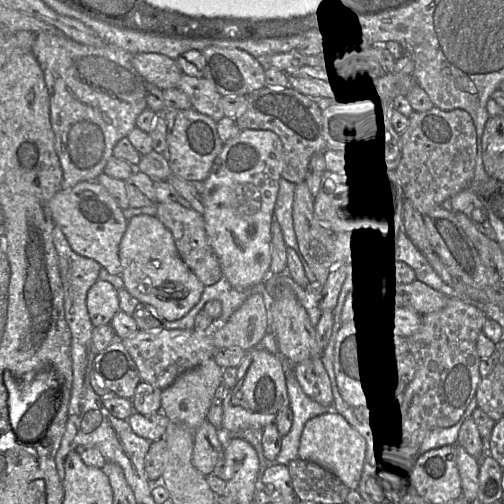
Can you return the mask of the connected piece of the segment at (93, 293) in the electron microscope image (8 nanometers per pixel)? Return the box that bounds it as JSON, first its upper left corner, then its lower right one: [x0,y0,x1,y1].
[86,279,120,327]

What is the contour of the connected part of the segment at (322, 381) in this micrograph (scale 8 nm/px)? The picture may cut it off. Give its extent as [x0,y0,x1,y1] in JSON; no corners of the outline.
[294,357,333,407]

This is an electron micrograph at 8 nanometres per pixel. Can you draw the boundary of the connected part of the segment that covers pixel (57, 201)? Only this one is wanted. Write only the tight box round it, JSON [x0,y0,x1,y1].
[49,180,128,275]

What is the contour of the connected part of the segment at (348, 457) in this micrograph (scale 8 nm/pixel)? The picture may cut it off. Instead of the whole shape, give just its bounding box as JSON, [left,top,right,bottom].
[298,410,366,490]

